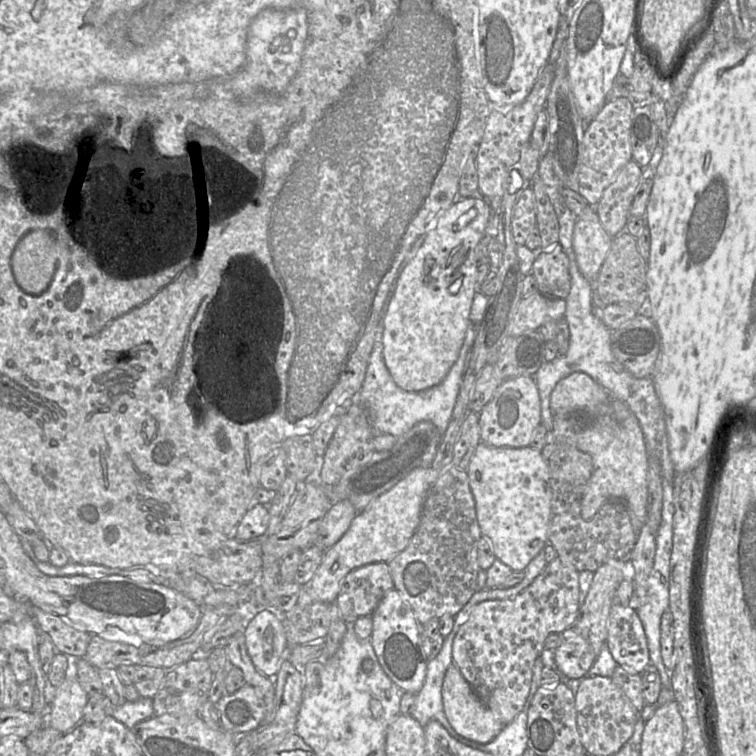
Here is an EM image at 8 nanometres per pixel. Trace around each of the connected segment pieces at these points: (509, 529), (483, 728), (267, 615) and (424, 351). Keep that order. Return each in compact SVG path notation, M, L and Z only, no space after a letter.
M481 441L470 461L467 474L482 536L491 543L497 559L513 571L524 571L548 543L552 500L548 463L544 461L542 453L531 446L494 447Z
M453 662L447 669L442 684L442 701L447 720L462 737L481 744L492 741L504 724L476 696L459 668Z
M259 609L248 617L244 636L247 652L256 669L274 679L288 652L283 623L273 612Z
M472 196L454 203L436 220L432 229L426 234L423 244L419 248L415 257L405 266L405 268L401 272L390 297L383 323L383 357L386 367L390 372L393 380L401 389L408 392L419 392L438 385L444 380L450 368L457 360L460 349L464 342L464 338L466 336L467 327L470 323L469 315L473 298L476 293L475 284L477 280L479 264L476 260L475 248L485 236L485 229L487 227L491 214L492 208L483 196Z

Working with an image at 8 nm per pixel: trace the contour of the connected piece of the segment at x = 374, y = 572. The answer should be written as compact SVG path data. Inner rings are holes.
M386 562L370 563L350 571L342 580L335 600L348 625L361 616L371 616L379 601L394 588Z

